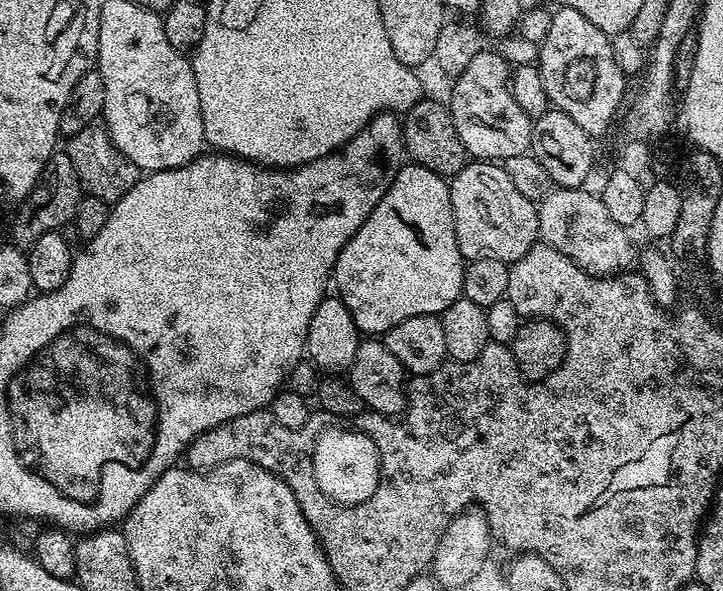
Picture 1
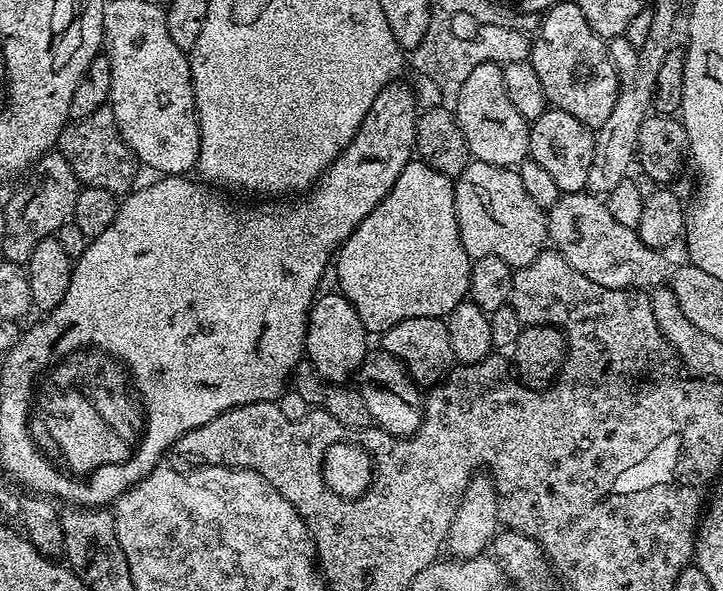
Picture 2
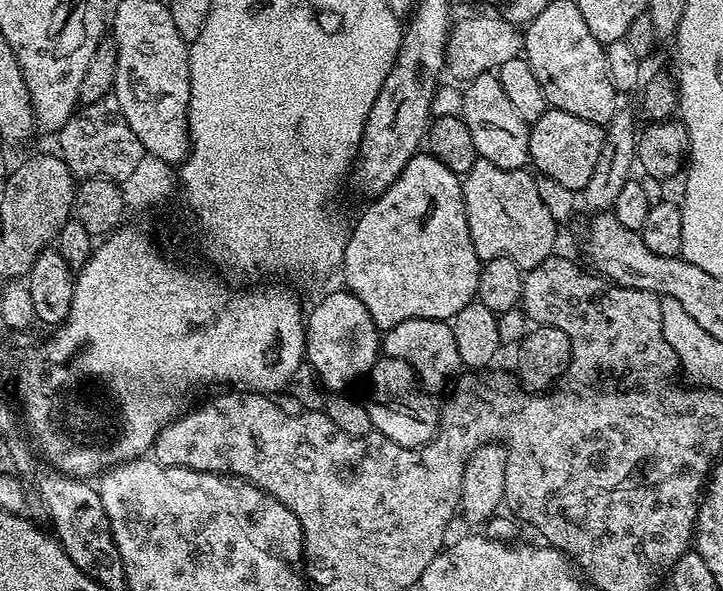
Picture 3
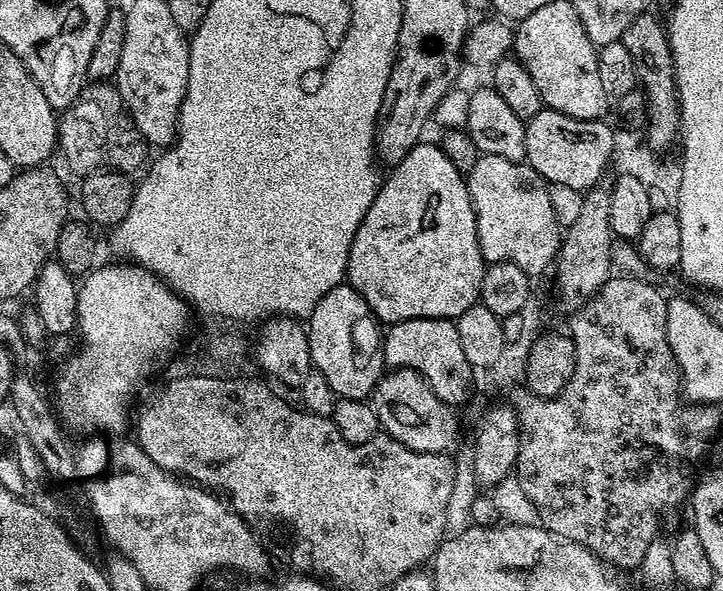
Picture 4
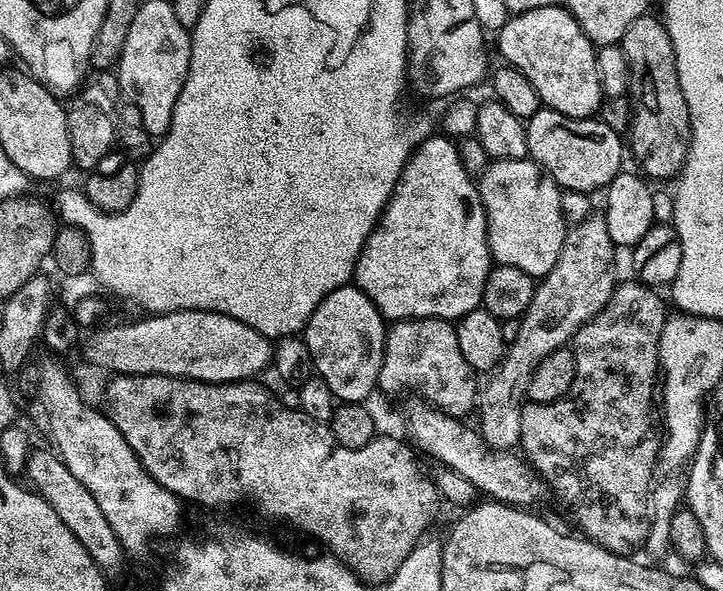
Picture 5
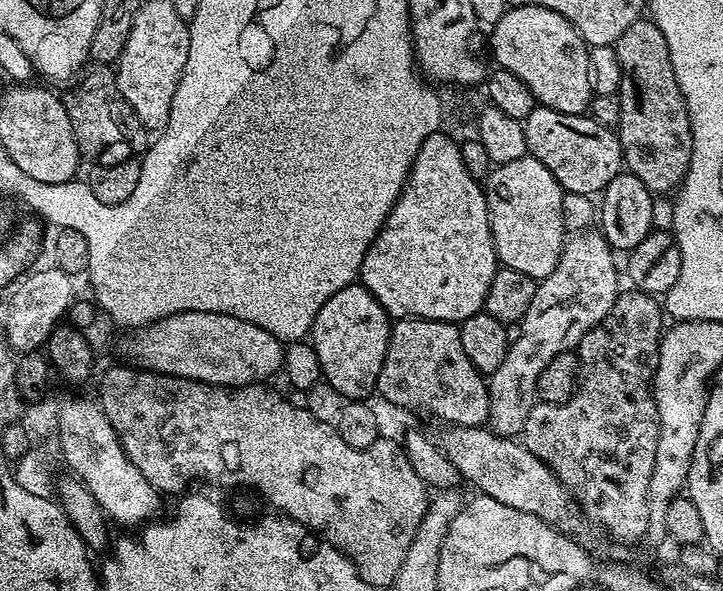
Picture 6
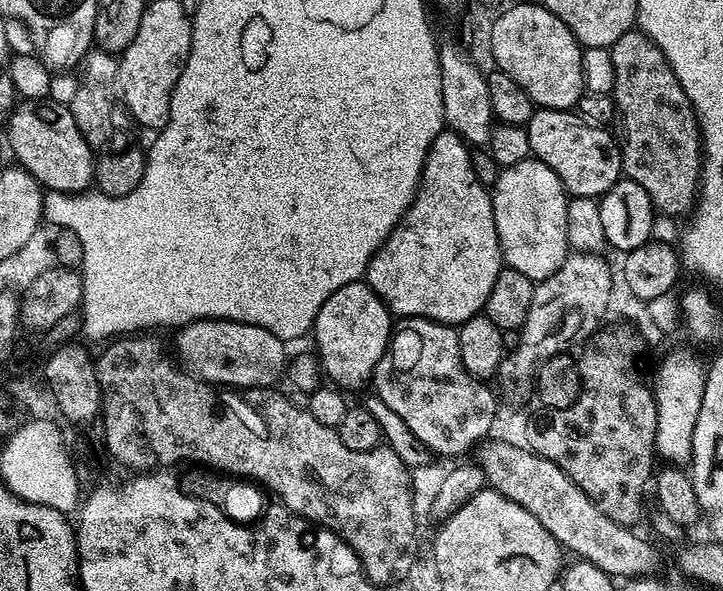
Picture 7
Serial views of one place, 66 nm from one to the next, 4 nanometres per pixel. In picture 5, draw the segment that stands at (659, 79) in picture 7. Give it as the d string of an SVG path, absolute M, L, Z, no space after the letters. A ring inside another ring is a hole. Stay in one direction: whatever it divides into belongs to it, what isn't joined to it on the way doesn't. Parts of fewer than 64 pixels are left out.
M652 15L634 18L634 22L626 26L626 34L622 34L619 42L628 63L630 127L626 133L626 144L631 159L633 156L640 163L639 171L649 181L671 181L679 177L684 159L688 157L688 107L678 82L676 55L670 34L663 19L659 15Z

